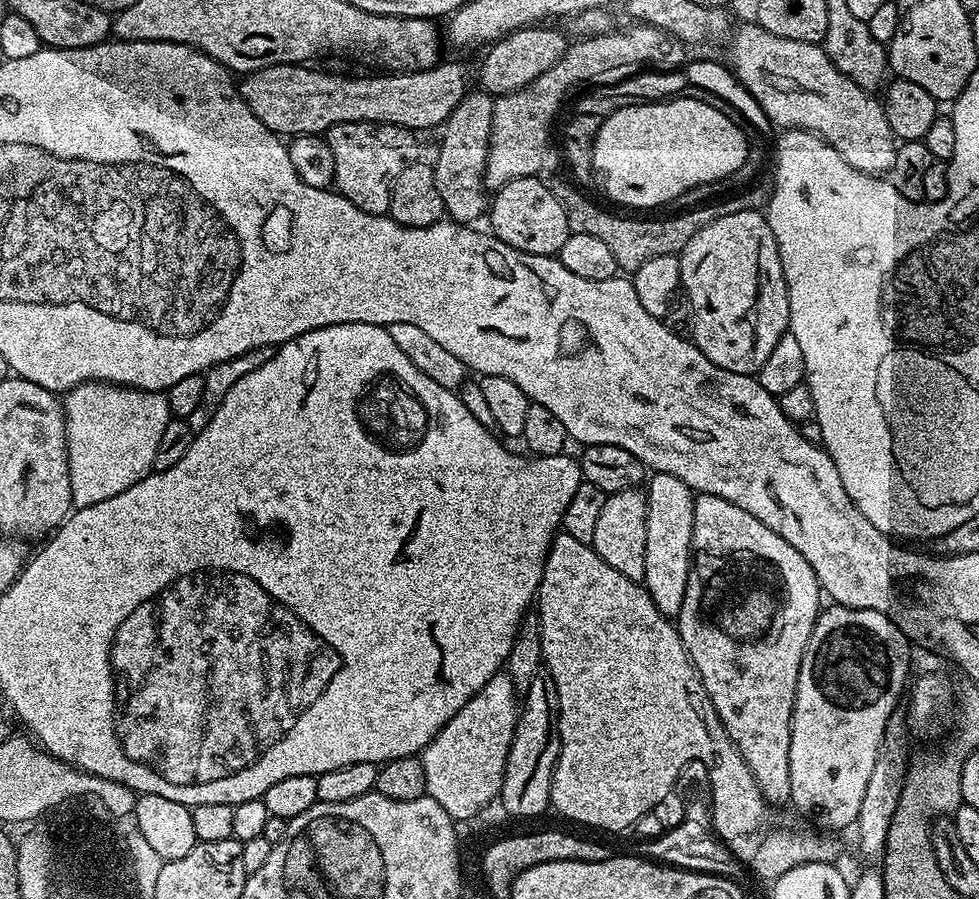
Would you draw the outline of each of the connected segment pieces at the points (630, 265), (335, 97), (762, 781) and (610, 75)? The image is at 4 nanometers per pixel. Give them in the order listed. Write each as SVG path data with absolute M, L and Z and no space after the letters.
M556 180L551 181L550 187L554 198L558 198L558 202L562 202L562 210L566 210L569 229L578 234L590 234L592 237L606 242L607 248L614 254L617 269L628 274L635 272L638 266L642 266L642 262L646 262L650 258L679 254L686 246L686 242L690 242L690 238L694 238L694 234L698 230L702 230L702 226L714 222L719 216L734 214L738 210L763 209L767 205L770 195L767 187L752 188L749 192L744 192L741 196L726 201L725 204L708 202L703 206L693 207L691 210L684 210L679 214L672 214L669 220L631 220L628 216L615 216L614 213L599 208L594 201L587 200L580 193L583 191L579 187L573 186L571 183L568 184Z
M440 62L435 66L425 69L415 69L407 72L396 72L400 74L382 74L380 76L372 76L370 78L346 78L338 74L328 74L326 72L320 72L318 70L310 69L310 66L304 64L276 64L274 66L262 68L258 71L247 73L239 83L240 96L243 97L252 114L266 125L266 127L279 136L291 138L293 136L309 136L309 135L321 135L327 133L333 126L341 124L342 122L370 122L371 124L390 124L390 125L402 125L404 128L408 128L415 132L422 132L426 128L432 128L434 126L439 127L443 125L449 115L453 112L455 106L460 103L461 98L468 91L468 84L466 84L466 76L463 68L454 63Z
M699 493L693 499L694 506L694 530L692 531L692 569L688 571L688 582L686 584L686 598L682 598L682 610L680 615L675 617L674 623L680 633L682 642L686 646L689 658L696 668L696 673L702 678L710 698L714 702L714 710L718 718L724 723L724 729L728 731L728 737L736 744L736 749L742 754L746 766L754 774L760 793L763 794L765 801L772 804L788 804L792 791L790 790L790 734L792 733L792 707L796 701L796 683L800 673L800 663L802 654L806 650L806 642L810 642L810 634L816 625L816 617L822 611L820 596L822 600L822 589L810 562L786 542L770 526L766 526L754 518L742 506L736 506L726 498L720 498L714 494Z
M639 22L625 32L609 30L595 36L584 36L569 45L567 51L538 78L524 88L495 97L493 128L490 130L488 157L486 158L484 187L495 190L518 178L536 176L548 152L548 135L552 123L560 112L560 103L575 88L621 84L631 76L648 70L676 70L686 51L685 45L662 28Z

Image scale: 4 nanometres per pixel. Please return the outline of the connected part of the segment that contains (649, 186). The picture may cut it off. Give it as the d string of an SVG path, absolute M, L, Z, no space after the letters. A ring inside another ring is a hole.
M684 94L679 98L669 98L663 102L628 102L623 105L625 108L618 110L616 108L601 119L600 129L594 142L594 172L599 179L600 176L604 179L604 192L614 203L625 204L628 208L656 208L659 204L668 206L684 191L689 191L691 188L703 188L705 185L715 185L716 180L724 180L727 176L735 177L743 164L750 160L750 154L748 154L750 140L746 133L738 126L734 126L734 122L730 122L730 118L722 114L722 110L716 110L713 103L707 104L701 98L689 96Z

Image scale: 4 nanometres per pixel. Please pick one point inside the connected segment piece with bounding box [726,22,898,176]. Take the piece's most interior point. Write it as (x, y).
(796, 84)

